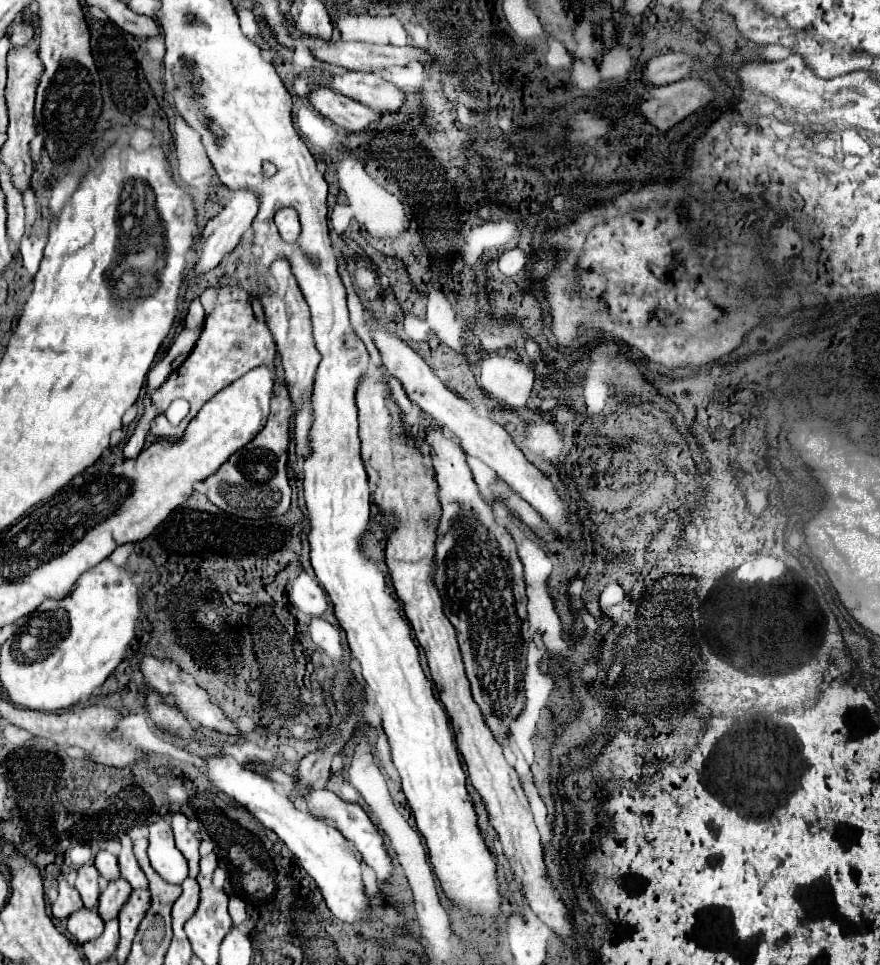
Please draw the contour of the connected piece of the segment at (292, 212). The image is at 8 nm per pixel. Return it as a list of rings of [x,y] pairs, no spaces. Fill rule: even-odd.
[[[294,207],[278,209],[278,213],[274,215],[274,223],[278,227],[280,237],[286,243],[294,243],[300,237],[300,221],[298,221],[298,213]]]

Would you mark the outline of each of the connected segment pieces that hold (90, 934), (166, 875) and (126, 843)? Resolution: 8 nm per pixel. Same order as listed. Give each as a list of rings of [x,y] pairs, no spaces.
[[[78,909],[76,913],[72,913],[68,917],[68,923],[66,923],[66,929],[74,935],[74,939],[78,941],[78,945],[82,945],[84,941],[90,941],[94,937],[98,937],[104,929],[104,921],[98,913],[98,909]]]
[[[158,821],[150,825],[148,857],[154,871],[168,883],[180,885],[188,877],[188,863],[184,855],[176,849],[172,829],[166,821]]]
[[[128,835],[122,837],[122,851],[118,855],[118,865],[120,865],[120,873],[122,877],[132,885],[132,887],[148,887],[146,875],[144,871],[138,867],[134,851],[132,851],[132,841]]]

